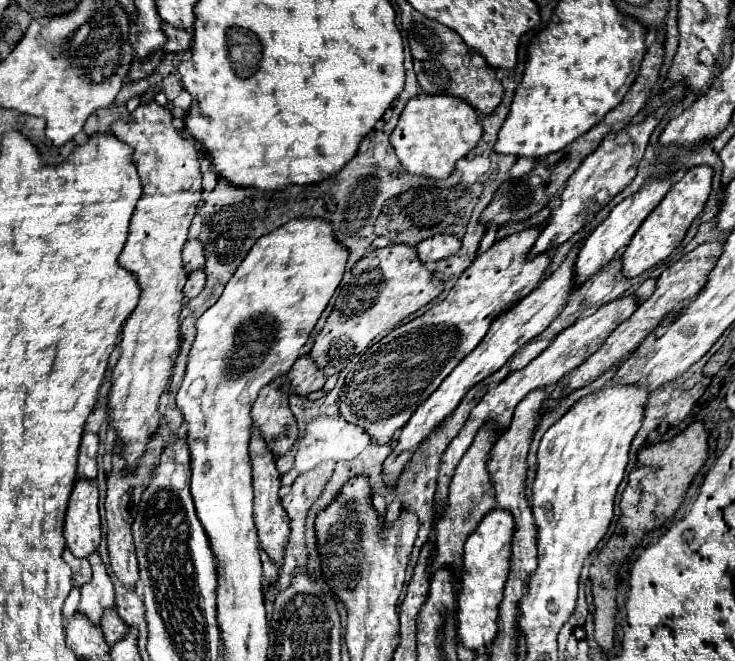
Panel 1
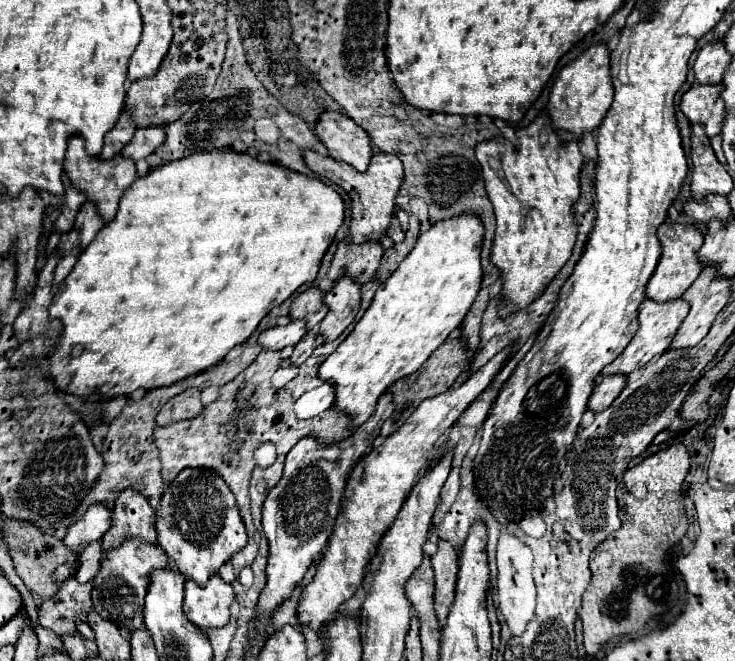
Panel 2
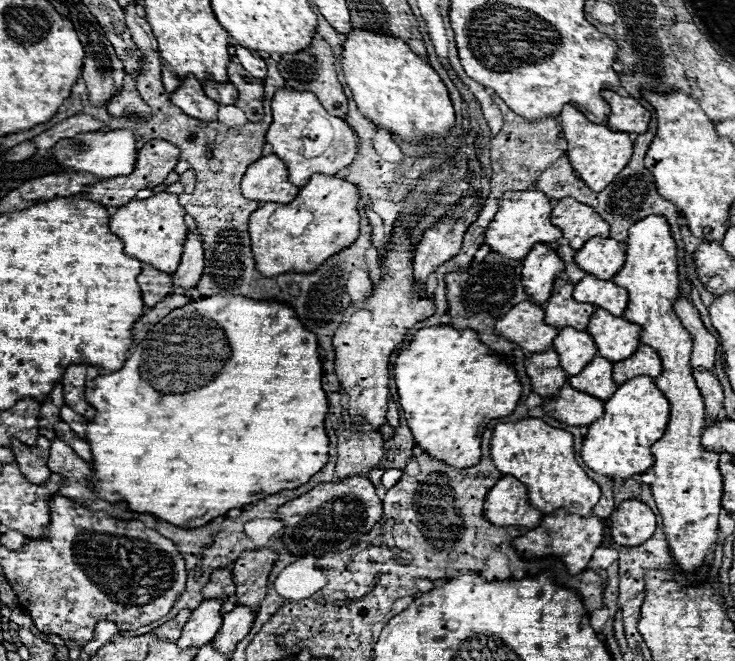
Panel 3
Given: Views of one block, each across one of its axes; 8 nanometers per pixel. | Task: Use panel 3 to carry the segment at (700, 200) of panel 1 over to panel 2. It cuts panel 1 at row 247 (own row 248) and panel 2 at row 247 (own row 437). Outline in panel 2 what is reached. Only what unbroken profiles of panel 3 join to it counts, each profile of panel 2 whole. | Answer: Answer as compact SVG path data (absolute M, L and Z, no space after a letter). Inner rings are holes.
M664 222L658 228L658 236L662 242L662 256L660 256L658 268L654 270L652 278L648 280L646 296L652 298L654 302L670 302L670 300L680 298L702 272L702 264L698 260L698 248L702 246L704 236L692 226L670 224L670 222Z

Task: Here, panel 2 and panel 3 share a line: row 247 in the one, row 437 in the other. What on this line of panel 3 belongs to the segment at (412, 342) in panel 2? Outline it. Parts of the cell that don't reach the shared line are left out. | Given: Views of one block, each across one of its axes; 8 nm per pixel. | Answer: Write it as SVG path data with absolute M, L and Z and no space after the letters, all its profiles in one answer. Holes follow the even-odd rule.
M438 324L418 330L410 344L404 346L398 354L394 380L400 396L400 406L406 414L408 428L412 430L416 444L424 452L448 462L450 466L474 466L476 462L480 462L480 440L486 424L492 418L512 414L522 394L522 384L516 370L506 364L500 354L488 350L488 346L478 340L476 330L456 330L450 324Z

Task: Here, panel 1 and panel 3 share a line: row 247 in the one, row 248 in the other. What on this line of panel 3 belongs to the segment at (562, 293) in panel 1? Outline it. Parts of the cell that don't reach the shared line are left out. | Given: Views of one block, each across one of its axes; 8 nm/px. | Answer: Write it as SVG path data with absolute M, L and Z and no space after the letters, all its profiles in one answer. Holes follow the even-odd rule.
M562 198L552 210L552 224L564 232L574 250L580 250L588 238L610 236L608 222L594 212L592 206L576 202L574 198Z

